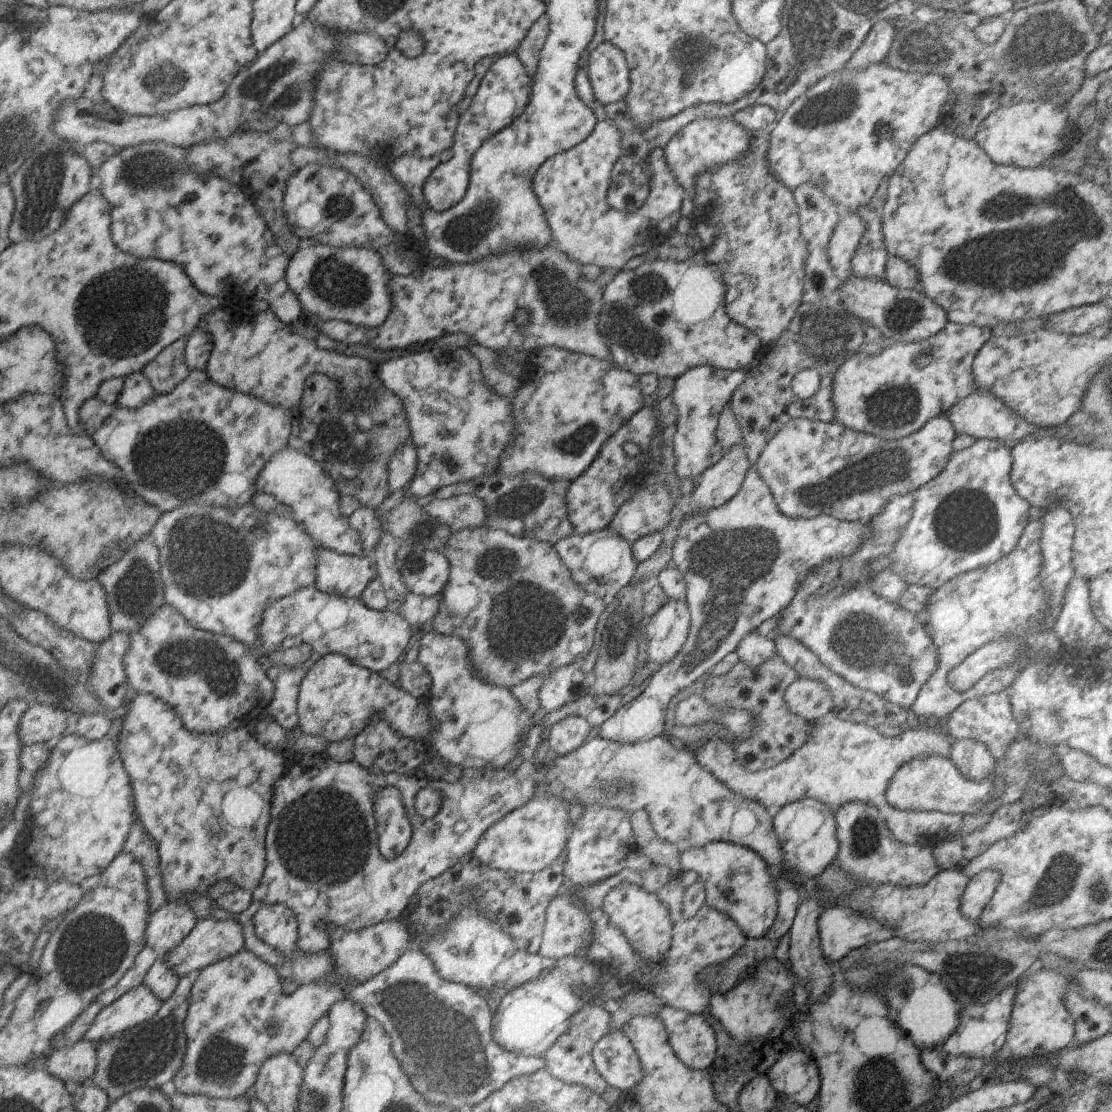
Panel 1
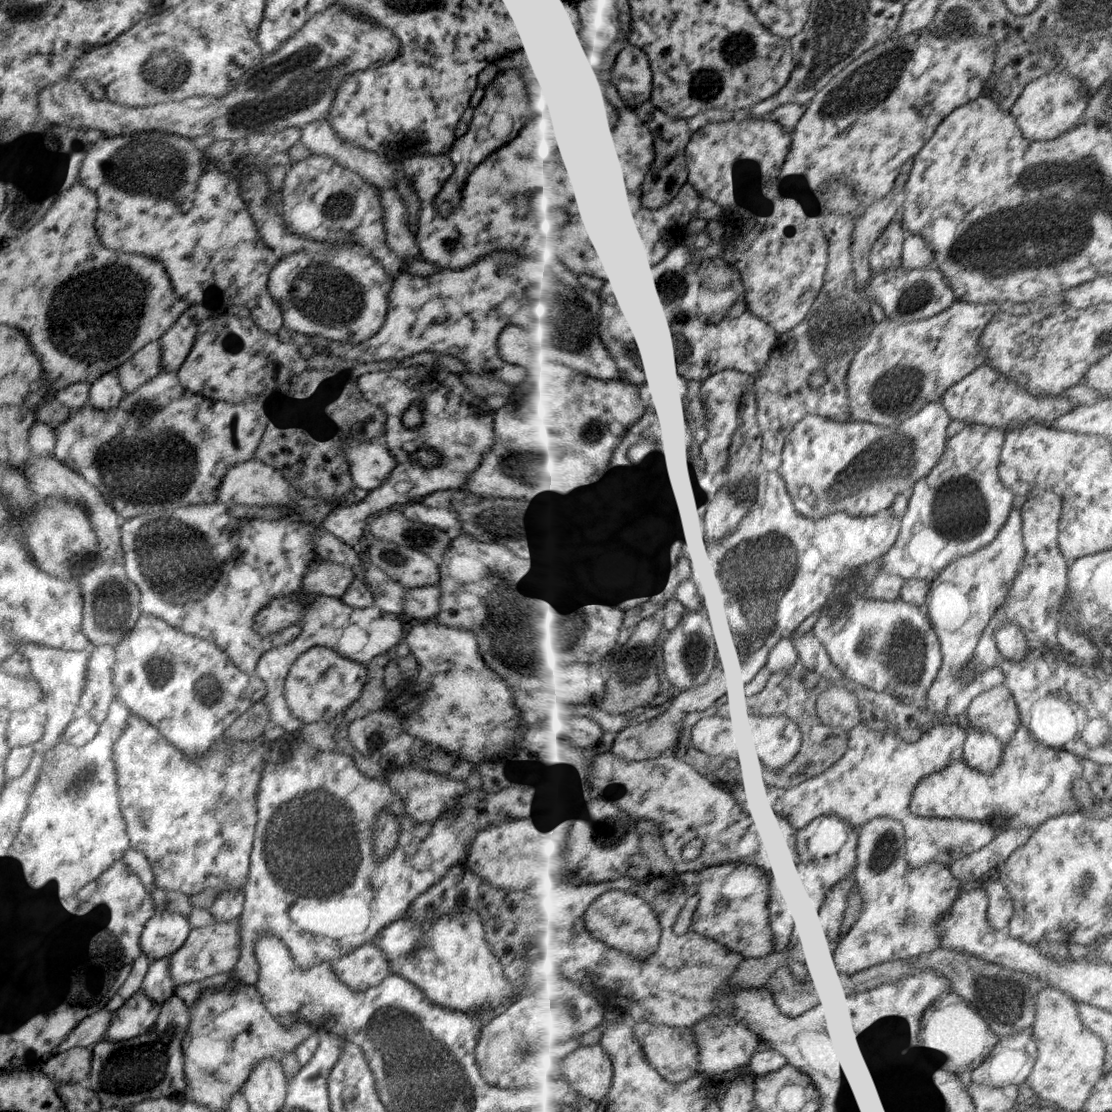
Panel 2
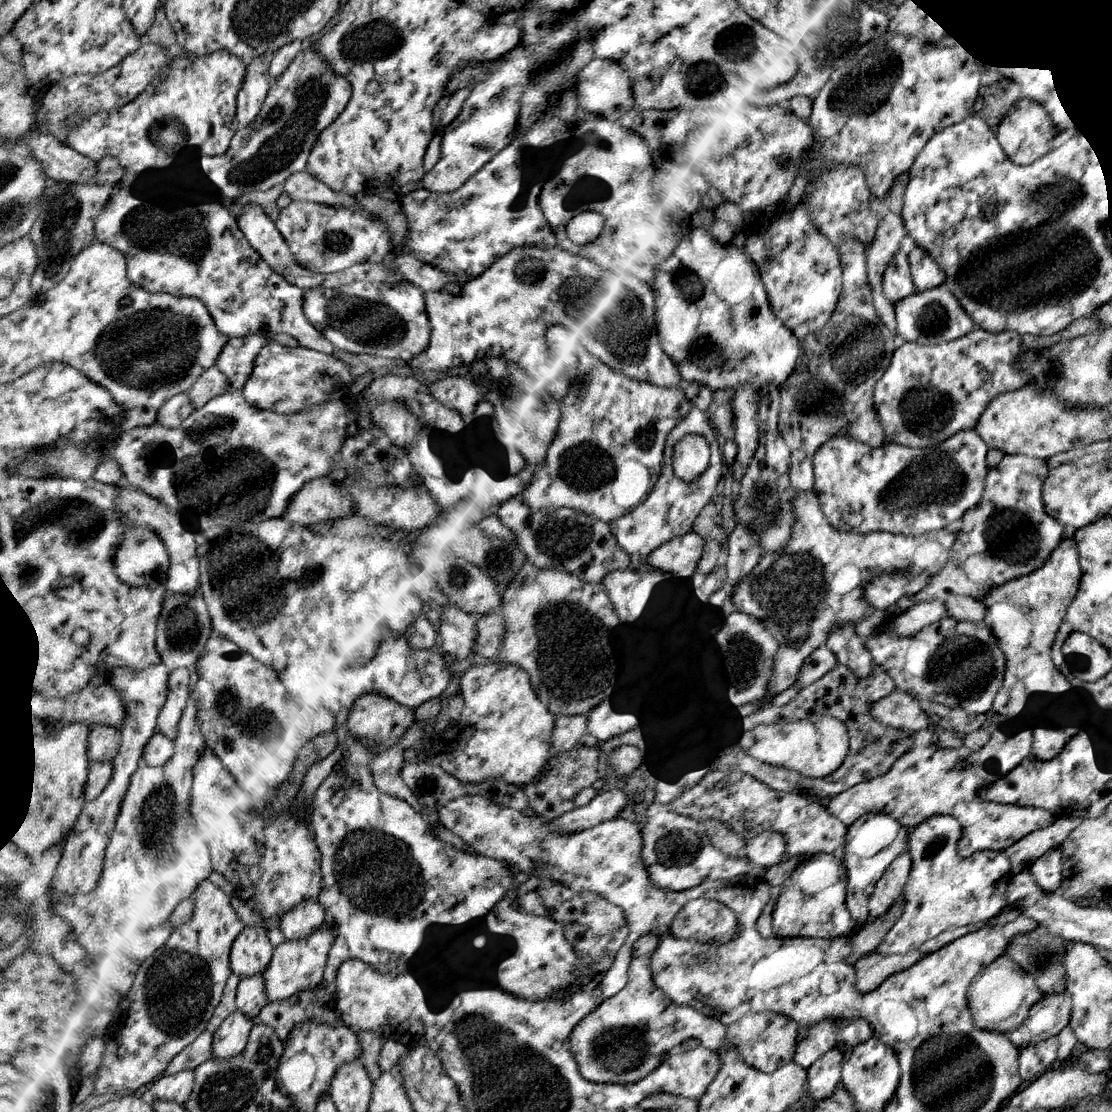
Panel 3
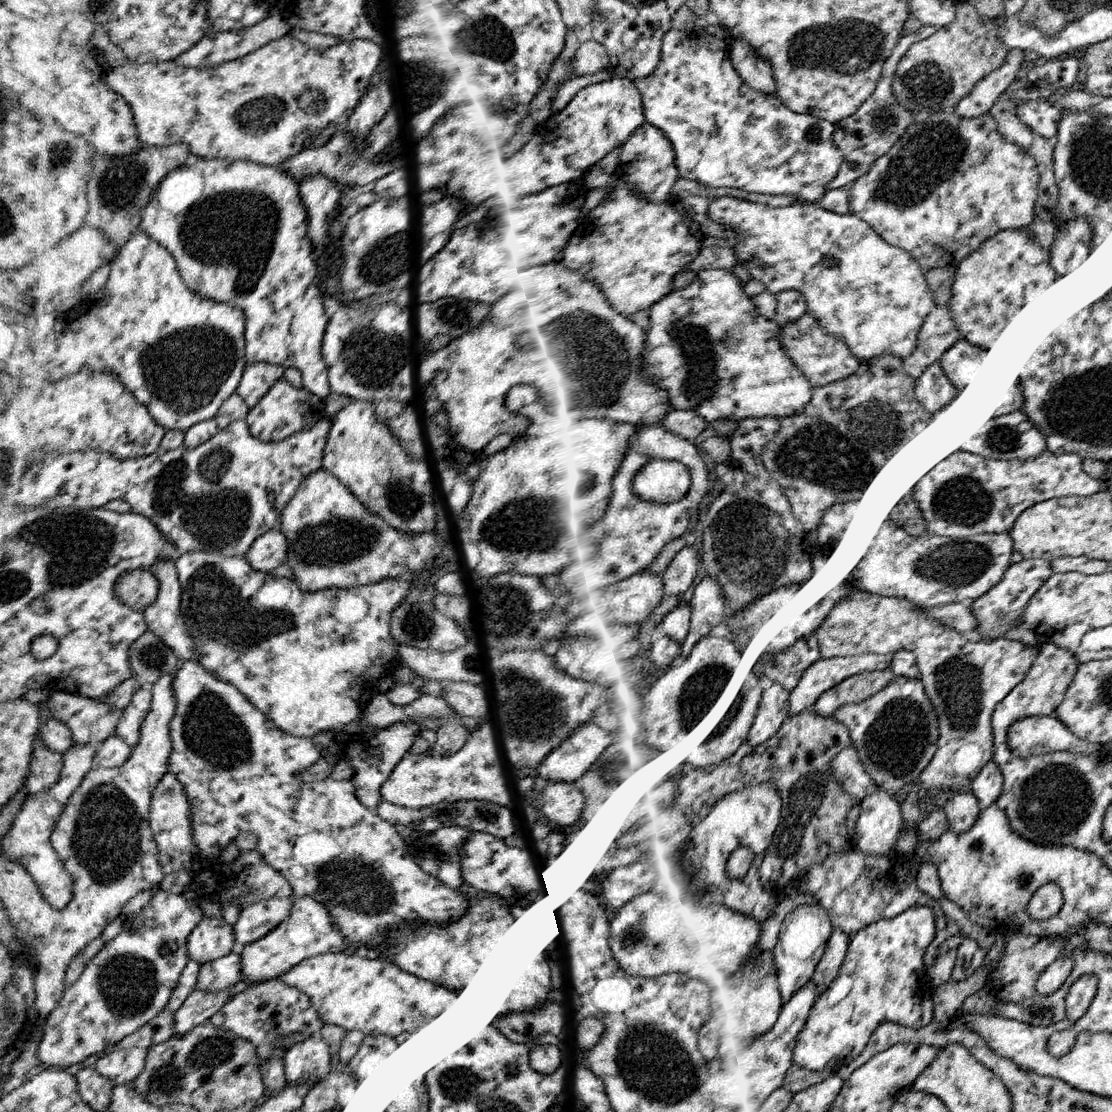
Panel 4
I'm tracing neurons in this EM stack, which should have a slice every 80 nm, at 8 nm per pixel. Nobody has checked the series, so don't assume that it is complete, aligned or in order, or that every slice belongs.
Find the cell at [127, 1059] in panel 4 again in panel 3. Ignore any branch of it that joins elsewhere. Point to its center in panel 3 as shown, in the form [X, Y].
[179, 1087]

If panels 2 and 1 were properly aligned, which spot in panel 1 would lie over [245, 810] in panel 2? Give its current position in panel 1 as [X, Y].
[258, 805]

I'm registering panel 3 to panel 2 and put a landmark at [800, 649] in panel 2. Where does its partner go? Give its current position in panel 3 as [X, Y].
[842, 661]

